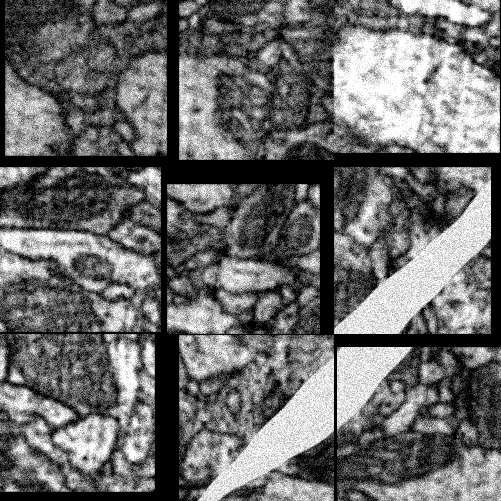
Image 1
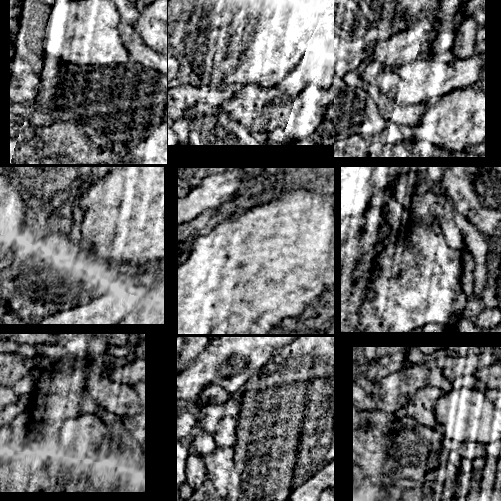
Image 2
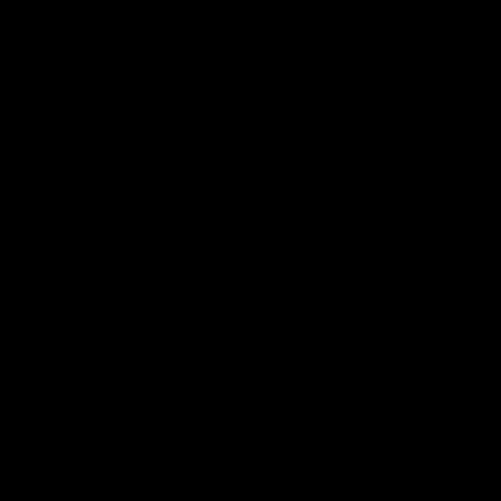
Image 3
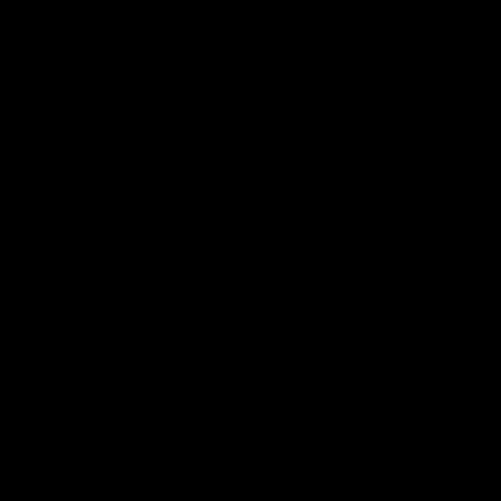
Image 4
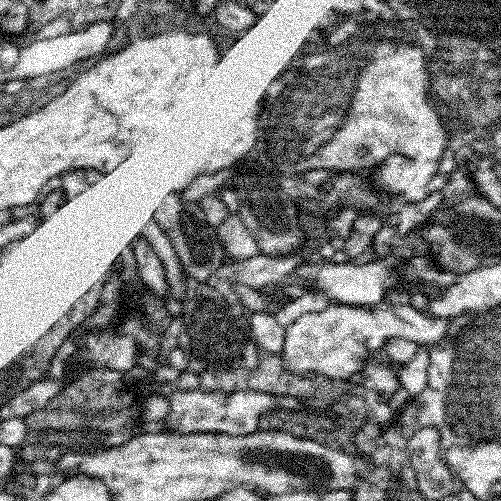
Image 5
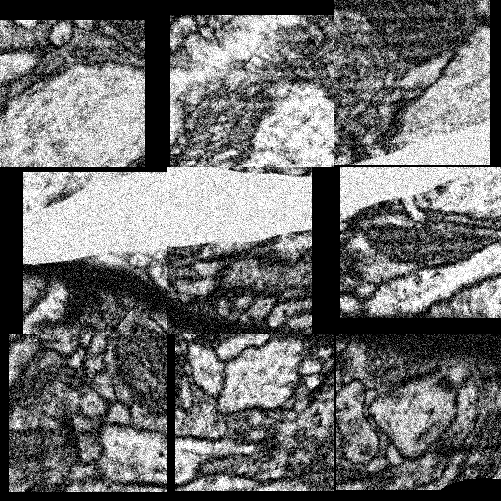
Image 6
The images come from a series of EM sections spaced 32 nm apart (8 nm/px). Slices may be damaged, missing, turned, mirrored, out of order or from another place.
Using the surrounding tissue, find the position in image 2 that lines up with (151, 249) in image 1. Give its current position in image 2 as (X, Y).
(475, 18)

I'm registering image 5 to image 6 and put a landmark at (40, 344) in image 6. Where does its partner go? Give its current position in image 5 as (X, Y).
(94, 363)

